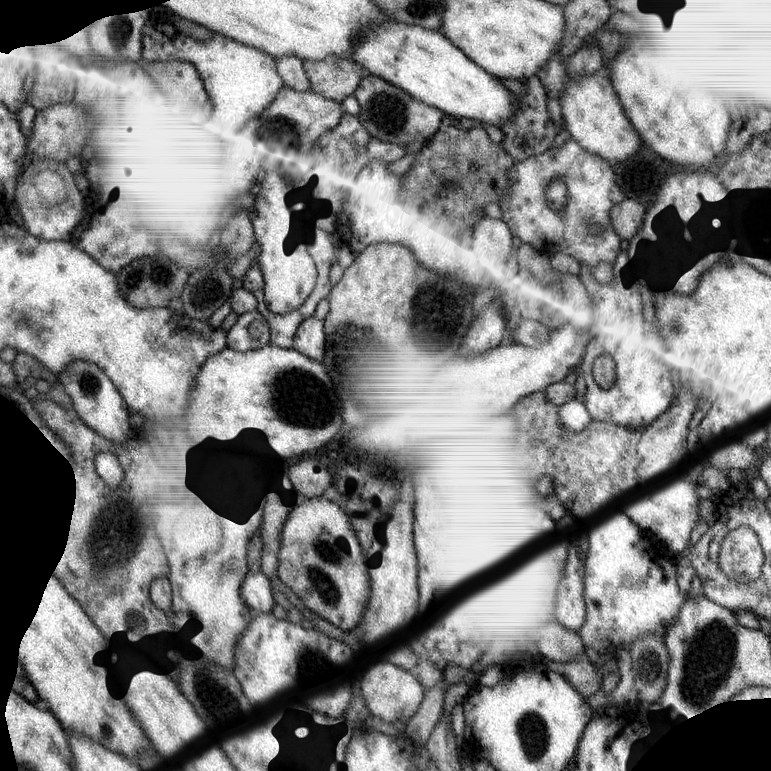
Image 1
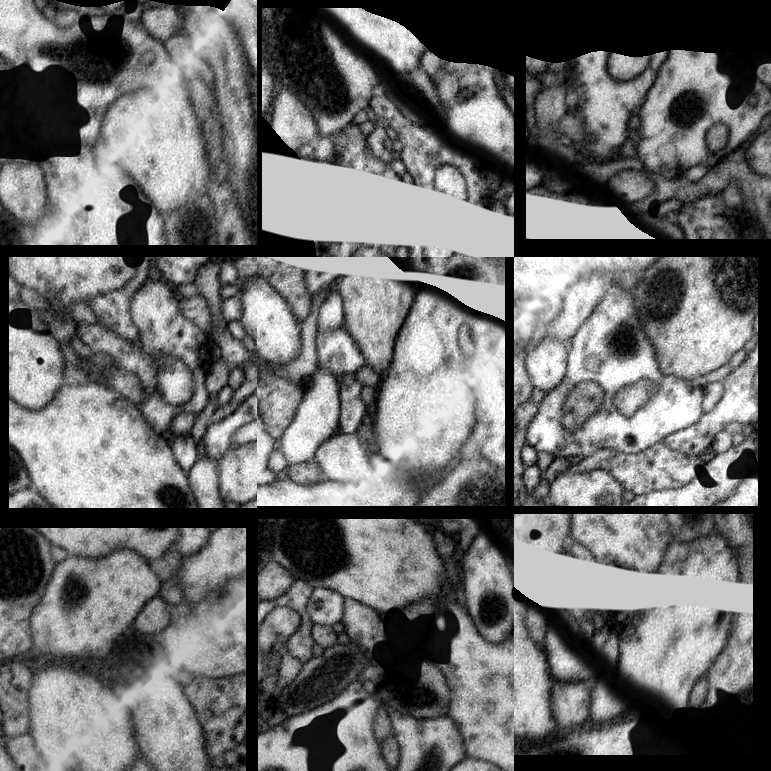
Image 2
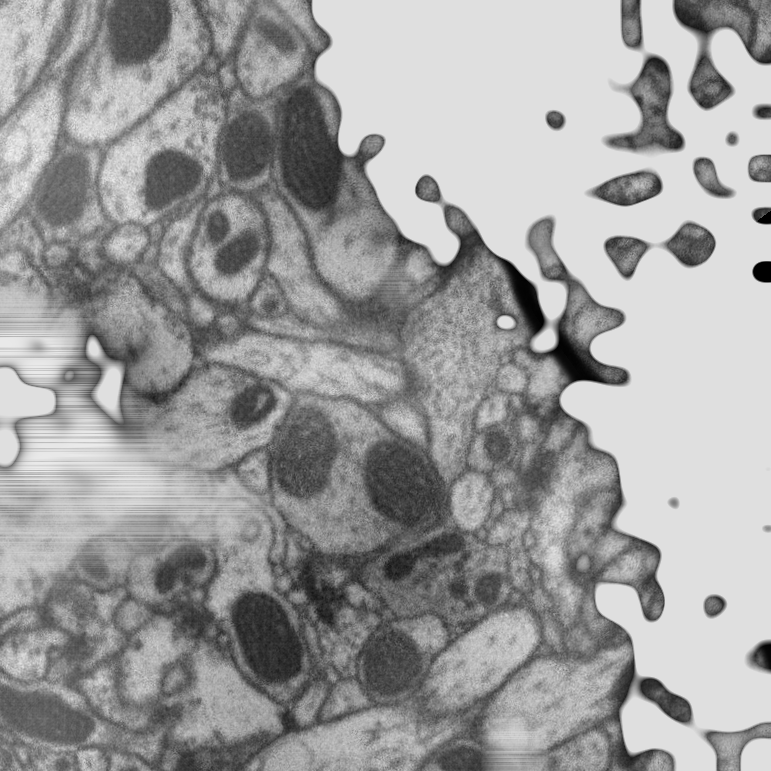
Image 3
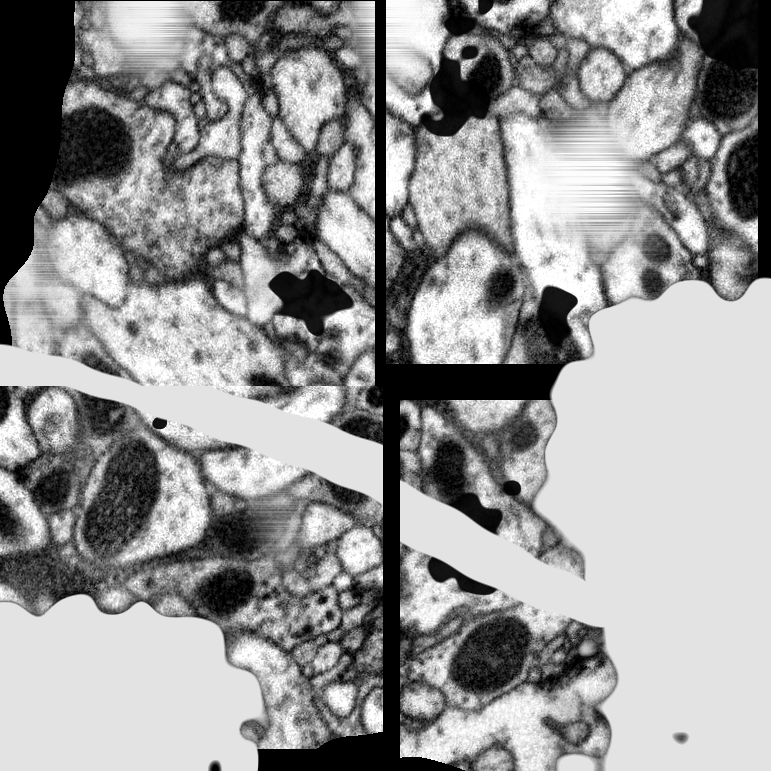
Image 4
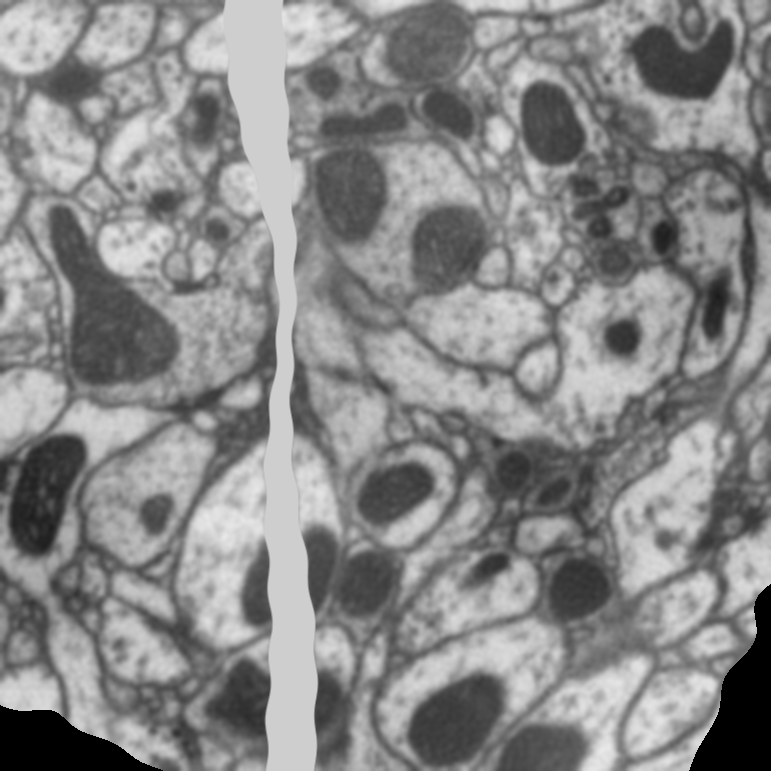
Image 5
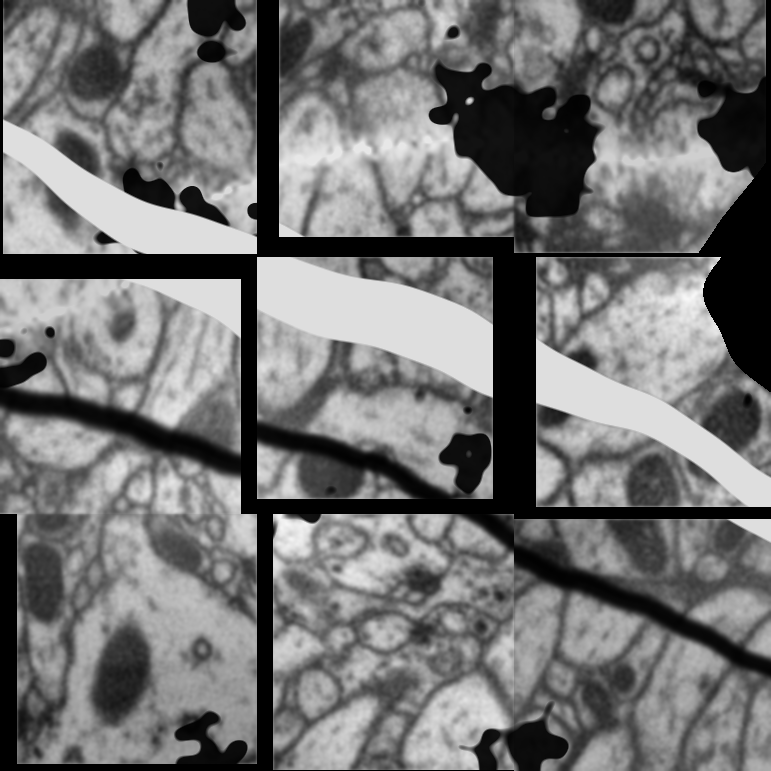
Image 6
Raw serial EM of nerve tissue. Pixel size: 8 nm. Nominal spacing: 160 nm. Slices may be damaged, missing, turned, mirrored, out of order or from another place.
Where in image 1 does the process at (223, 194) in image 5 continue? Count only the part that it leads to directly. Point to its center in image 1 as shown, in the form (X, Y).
(490, 245)

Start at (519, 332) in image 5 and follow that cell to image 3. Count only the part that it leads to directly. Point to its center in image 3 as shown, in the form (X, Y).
(219, 414)

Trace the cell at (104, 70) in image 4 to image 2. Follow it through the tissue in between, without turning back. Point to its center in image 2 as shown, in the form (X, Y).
(294, 126)

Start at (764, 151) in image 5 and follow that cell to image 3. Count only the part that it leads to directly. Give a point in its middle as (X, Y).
(24, 656)

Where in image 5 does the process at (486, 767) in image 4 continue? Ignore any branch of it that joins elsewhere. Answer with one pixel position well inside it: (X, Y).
(491, 31)

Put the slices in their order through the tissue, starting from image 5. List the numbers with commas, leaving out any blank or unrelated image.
5, 3, 1, 2, 6, 4

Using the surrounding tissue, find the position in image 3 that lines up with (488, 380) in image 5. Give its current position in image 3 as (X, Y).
(217, 371)

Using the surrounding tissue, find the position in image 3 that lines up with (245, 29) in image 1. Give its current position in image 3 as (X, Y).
(264, 770)

